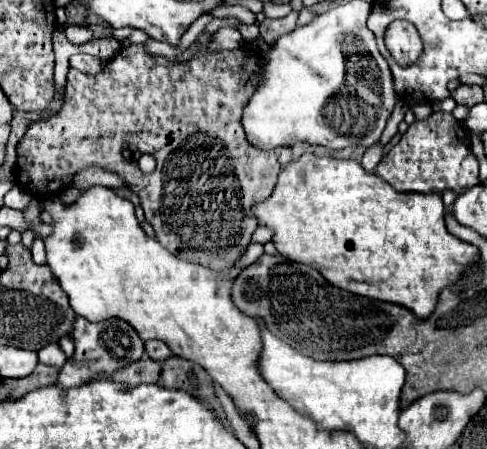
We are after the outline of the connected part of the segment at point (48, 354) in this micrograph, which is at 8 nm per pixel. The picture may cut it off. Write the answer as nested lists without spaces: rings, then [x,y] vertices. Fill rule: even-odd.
[[[52,344],[52,346],[42,348],[42,350],[38,352],[38,358],[40,358],[42,364],[50,364],[50,366],[56,366],[56,368],[66,362],[66,356],[64,356],[64,352],[60,350],[58,344]]]

